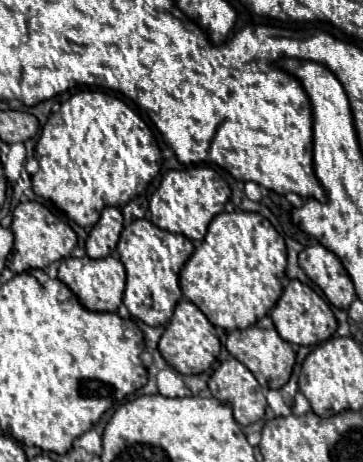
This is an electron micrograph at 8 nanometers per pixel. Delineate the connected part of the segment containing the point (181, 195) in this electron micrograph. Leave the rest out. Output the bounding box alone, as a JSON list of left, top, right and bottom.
[150,165,230,241]

